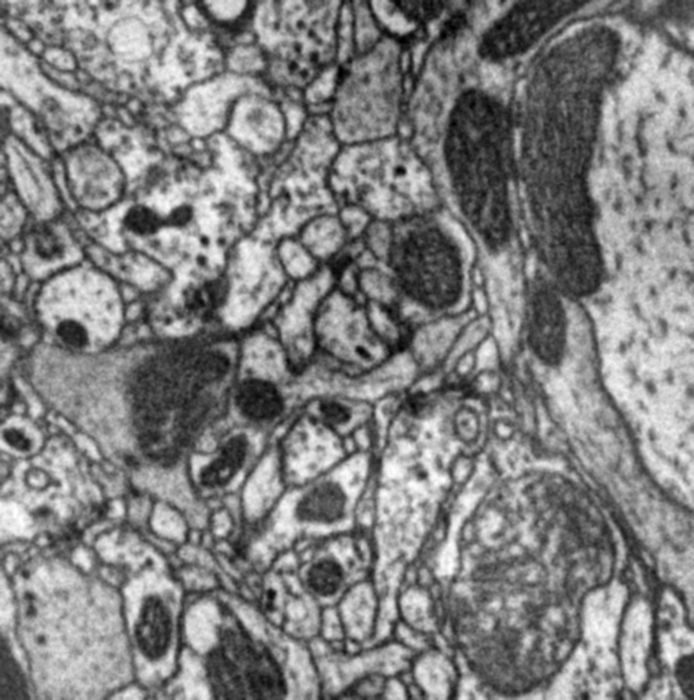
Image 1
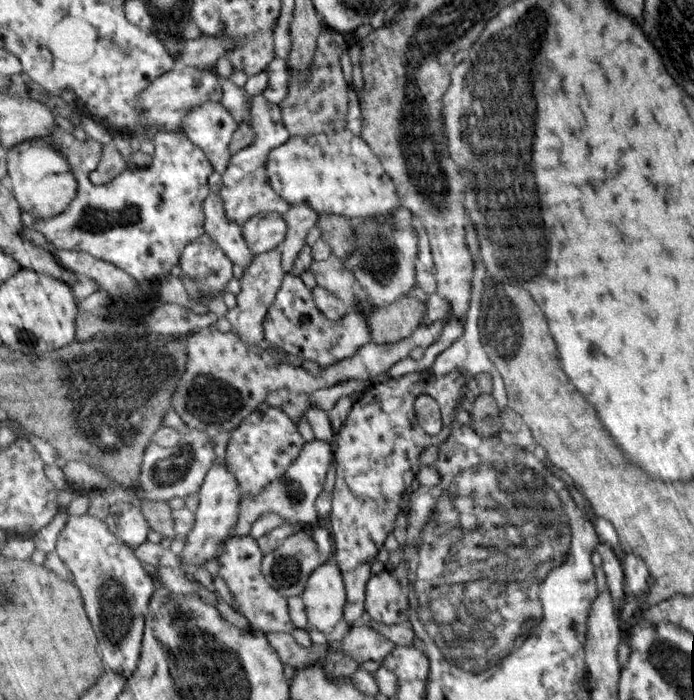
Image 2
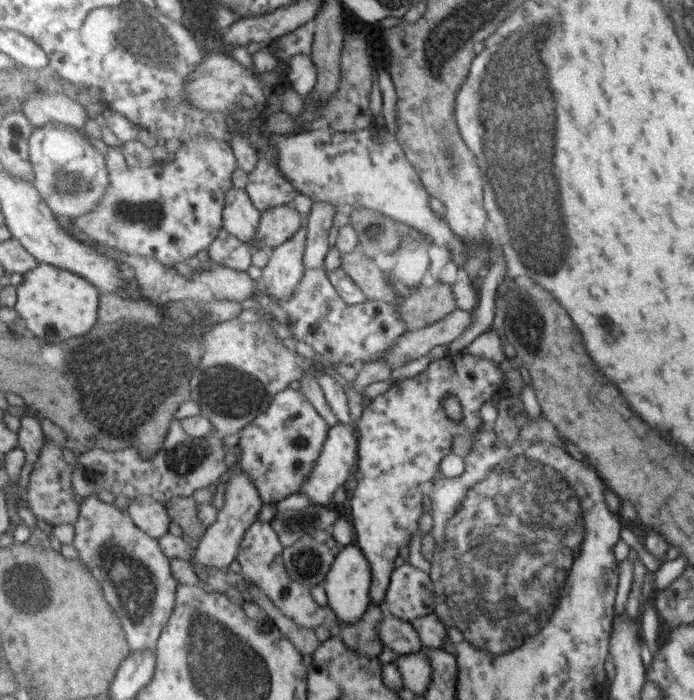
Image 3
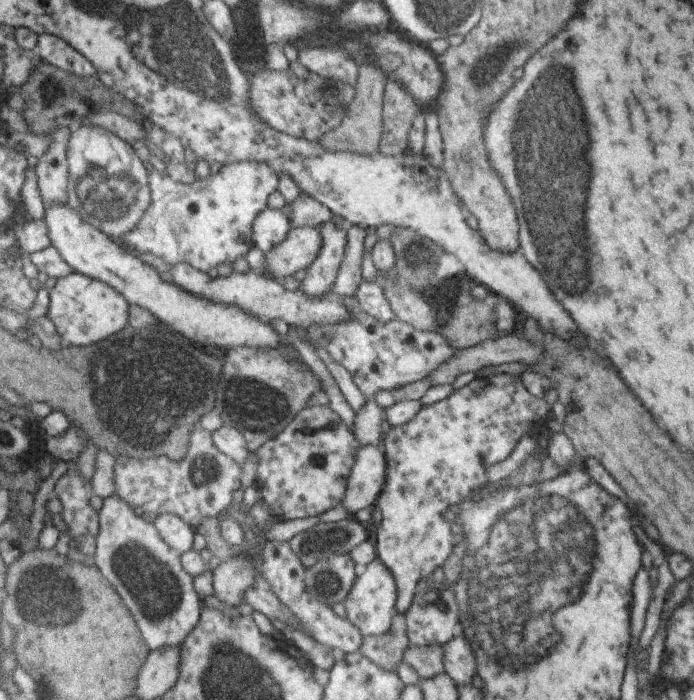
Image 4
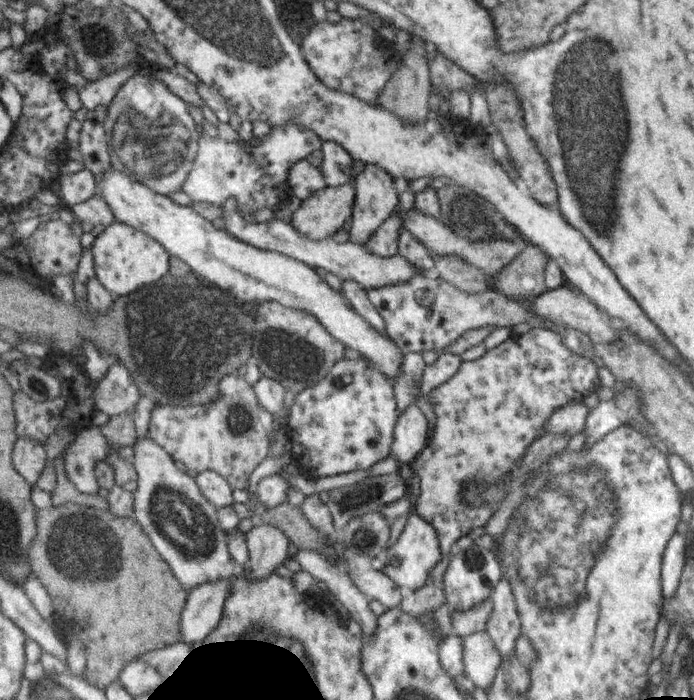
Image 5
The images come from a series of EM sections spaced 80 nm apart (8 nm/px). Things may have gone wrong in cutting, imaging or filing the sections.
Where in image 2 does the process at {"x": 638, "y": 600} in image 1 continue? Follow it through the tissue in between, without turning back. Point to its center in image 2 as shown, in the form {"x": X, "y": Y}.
{"x": 604, "y": 634}

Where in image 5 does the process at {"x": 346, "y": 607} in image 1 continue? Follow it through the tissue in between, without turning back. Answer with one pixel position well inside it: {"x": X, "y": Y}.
{"x": 411, "y": 560}

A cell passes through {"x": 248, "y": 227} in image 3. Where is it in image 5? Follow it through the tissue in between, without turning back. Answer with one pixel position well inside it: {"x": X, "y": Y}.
{"x": 306, "y": 180}

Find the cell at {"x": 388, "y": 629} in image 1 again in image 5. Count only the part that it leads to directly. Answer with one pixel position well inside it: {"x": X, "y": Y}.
{"x": 486, "y": 417}

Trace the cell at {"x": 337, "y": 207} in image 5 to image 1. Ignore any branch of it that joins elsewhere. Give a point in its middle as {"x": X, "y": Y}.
{"x": 324, "y": 237}

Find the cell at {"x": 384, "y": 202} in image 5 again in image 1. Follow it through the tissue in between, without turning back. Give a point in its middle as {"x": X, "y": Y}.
{"x": 295, "y": 320}

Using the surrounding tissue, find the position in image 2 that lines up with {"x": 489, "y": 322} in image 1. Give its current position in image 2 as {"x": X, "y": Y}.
{"x": 438, "y": 307}

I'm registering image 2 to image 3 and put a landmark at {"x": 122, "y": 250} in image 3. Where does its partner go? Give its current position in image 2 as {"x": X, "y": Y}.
{"x": 101, "y": 260}

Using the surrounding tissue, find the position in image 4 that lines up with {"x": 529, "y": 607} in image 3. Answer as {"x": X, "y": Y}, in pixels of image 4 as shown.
{"x": 547, "y": 634}

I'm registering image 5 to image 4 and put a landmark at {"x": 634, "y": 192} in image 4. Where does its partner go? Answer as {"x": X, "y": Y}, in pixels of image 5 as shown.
{"x": 675, "y": 151}

